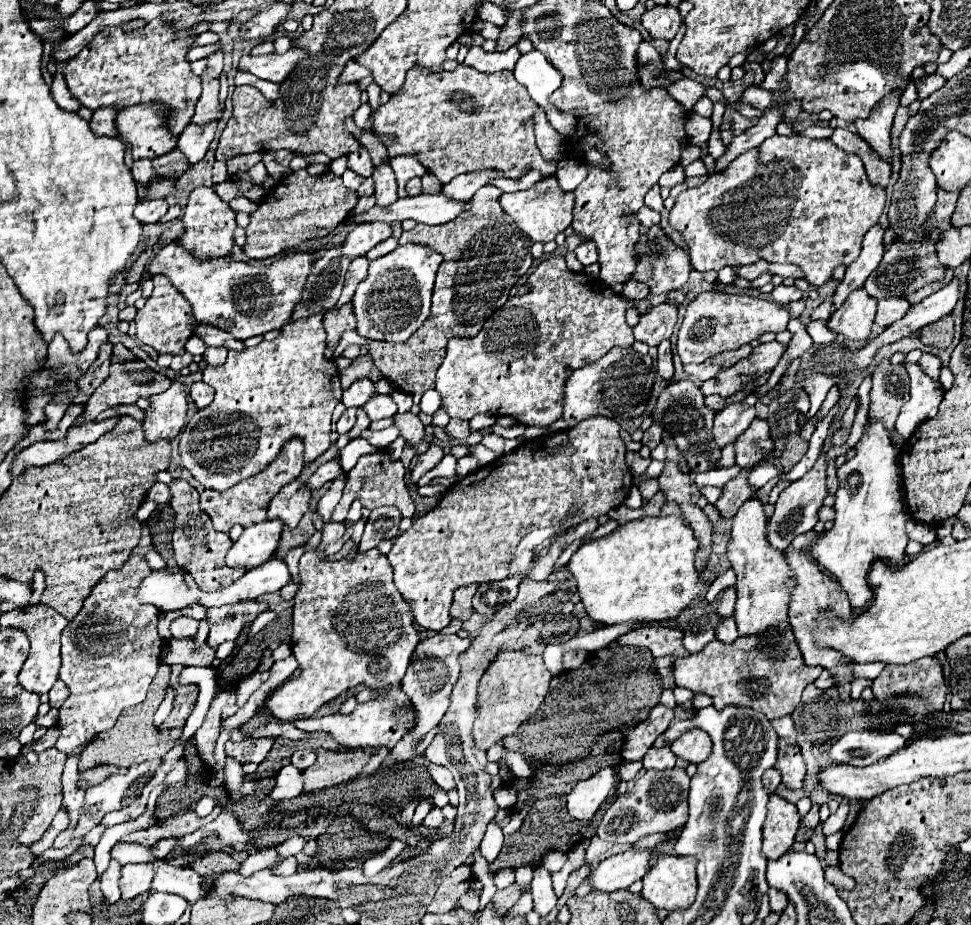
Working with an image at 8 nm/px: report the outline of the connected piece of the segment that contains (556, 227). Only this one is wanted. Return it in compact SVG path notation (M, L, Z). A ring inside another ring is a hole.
M545 176L541 178L535 186L527 190L519 190L515 194L501 194L499 202L503 210L517 222L517 226L533 240L533 242L549 242L553 240L559 232L563 232L571 220L573 220L573 206L575 206L575 196L573 192L565 192L555 176Z

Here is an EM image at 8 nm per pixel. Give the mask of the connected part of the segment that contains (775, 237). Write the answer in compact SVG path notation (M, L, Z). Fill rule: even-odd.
M771 136L761 146L737 156L727 170L715 172L705 184L687 188L675 200L669 222L685 236L695 270L719 270L723 266L751 264L759 258L777 264L797 264L805 280L819 288L837 266L849 266L861 252L861 238L877 224L885 206L885 190L869 182L863 162L835 146L829 138Z

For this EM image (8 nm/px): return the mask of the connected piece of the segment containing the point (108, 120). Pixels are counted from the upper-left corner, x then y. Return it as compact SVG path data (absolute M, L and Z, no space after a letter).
M117 106L97 108L97 110L93 110L93 116L89 120L89 128L97 136L117 136L117 126L115 126L117 114L119 114Z

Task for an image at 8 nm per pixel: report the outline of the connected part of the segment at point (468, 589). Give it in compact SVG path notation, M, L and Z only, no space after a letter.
M469 584L469 586L461 586L455 590L455 596L453 596L453 604L451 604L451 616L453 618L459 618L459 620L467 620L473 612L471 608L471 598L473 598L473 592L477 590L477 584Z

